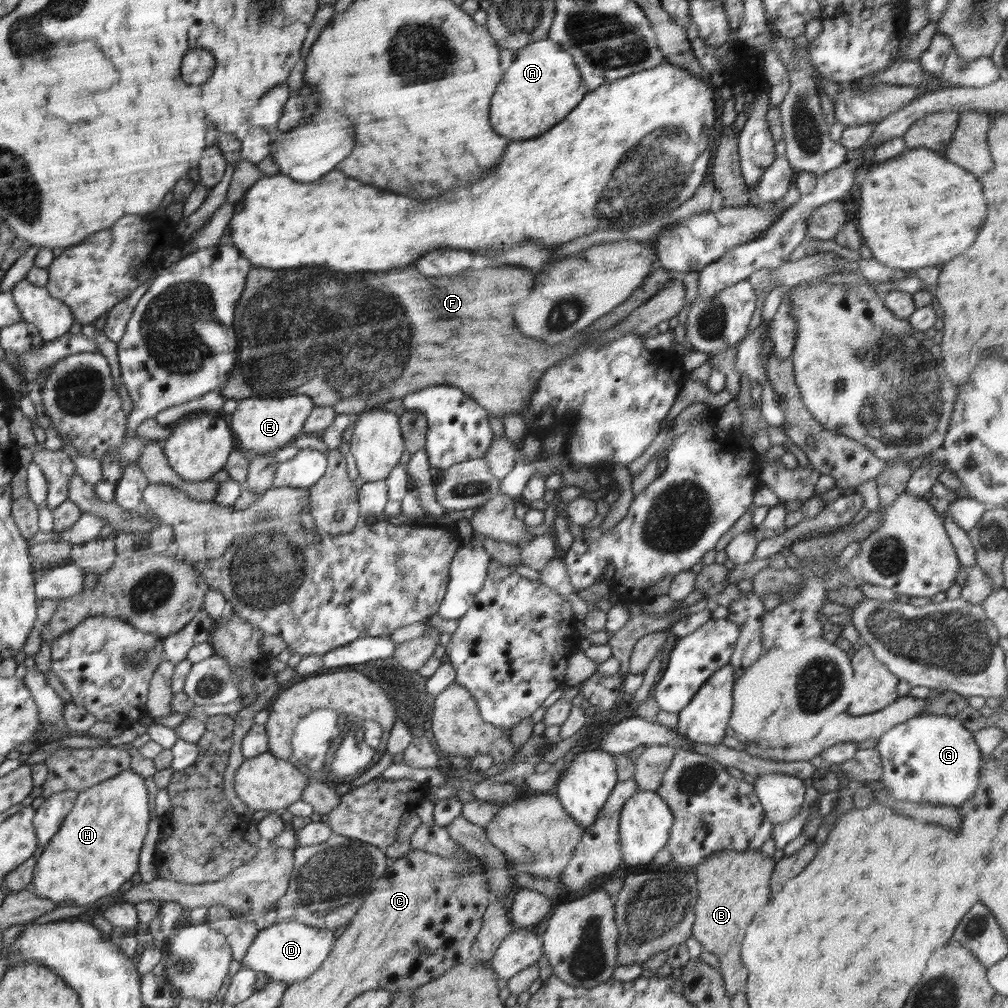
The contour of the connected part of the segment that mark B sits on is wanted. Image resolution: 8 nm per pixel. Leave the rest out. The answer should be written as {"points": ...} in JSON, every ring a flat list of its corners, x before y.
{"points":[[721,850,712,856,703,859,695,868,697,878,698,900,694,908,695,922,692,937,700,942,706,952,719,956,721,961,720,974,726,995,731,999,738,990,744,989,748,974,746,973,743,960,741,959,741,943,746,934,747,927,752,922,752,914,756,914,766,902,770,892,770,879,776,861,770,856,764,856,759,850,732,851]]}

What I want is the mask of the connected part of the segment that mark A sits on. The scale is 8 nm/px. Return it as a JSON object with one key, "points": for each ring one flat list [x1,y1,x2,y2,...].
{"points":[[548,38,514,52,516,60,504,74,490,106,492,128,512,140,526,140,544,134,568,116,588,93,573,56]]}

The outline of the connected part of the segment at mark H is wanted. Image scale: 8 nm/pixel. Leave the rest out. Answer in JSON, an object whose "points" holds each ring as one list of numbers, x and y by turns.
{"points":[[131,769,99,782,90,789,79,791,73,809,65,816,59,831,43,848,36,861,30,890,38,898,55,902,57,907,92,906,98,898,116,892,138,870,138,856,144,846,142,842,148,832,148,822,148,790,142,775]]}

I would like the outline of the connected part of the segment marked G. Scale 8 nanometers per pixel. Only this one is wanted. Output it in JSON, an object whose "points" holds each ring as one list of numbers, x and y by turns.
{"points":[[924,714,910,718,885,732,875,748,882,759,881,779,889,795,899,803,969,808,978,786,984,754,961,716]]}

